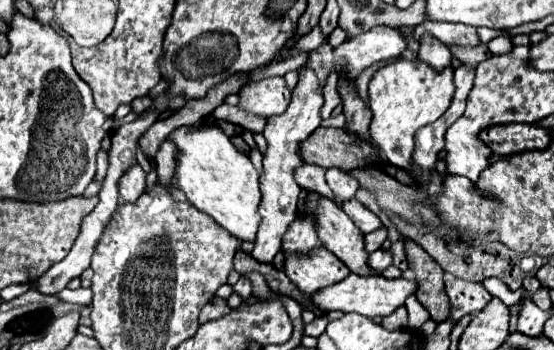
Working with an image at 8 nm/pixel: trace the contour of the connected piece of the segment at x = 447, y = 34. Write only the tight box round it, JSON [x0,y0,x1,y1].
[415,21,479,45]

